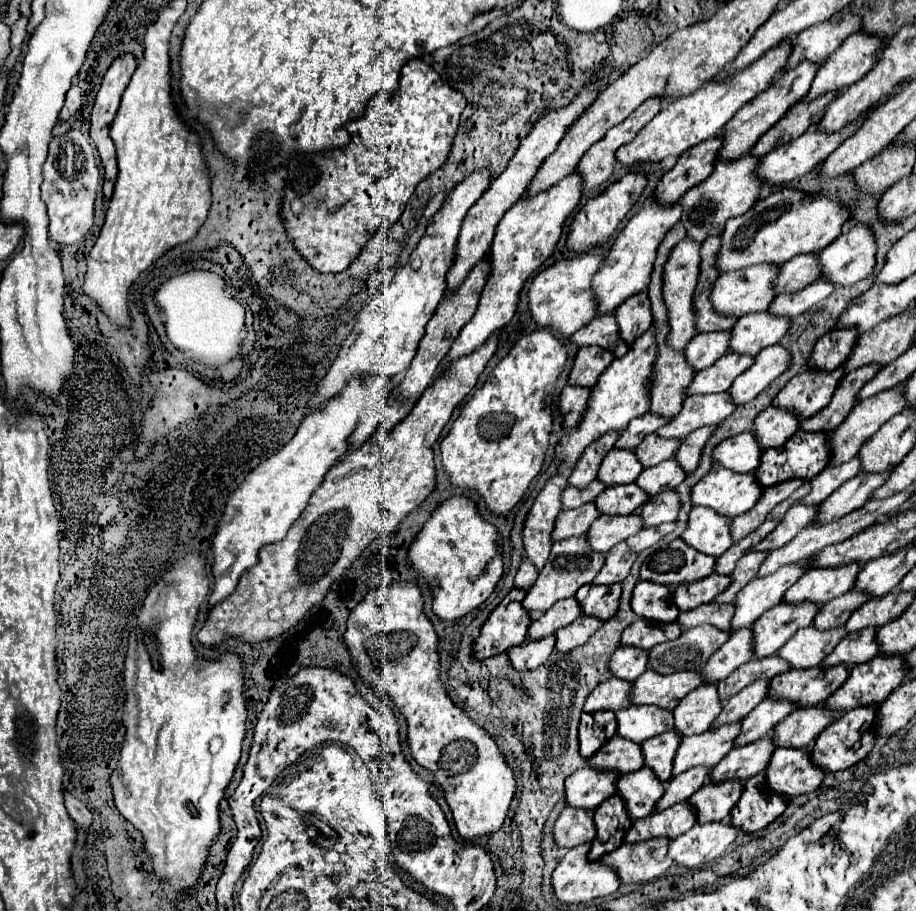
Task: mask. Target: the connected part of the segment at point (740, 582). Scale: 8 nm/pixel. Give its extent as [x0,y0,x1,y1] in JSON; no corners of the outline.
[715,550,769,602]

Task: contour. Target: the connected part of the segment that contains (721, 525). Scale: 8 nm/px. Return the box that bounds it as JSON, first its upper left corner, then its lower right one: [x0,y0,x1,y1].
[681,506,733,558]

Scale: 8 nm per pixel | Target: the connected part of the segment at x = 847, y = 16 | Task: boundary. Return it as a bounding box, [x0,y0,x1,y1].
[787,12,861,68]

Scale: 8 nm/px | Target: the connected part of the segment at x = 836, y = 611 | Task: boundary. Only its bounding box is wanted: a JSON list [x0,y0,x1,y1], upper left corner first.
[813,590,869,630]

